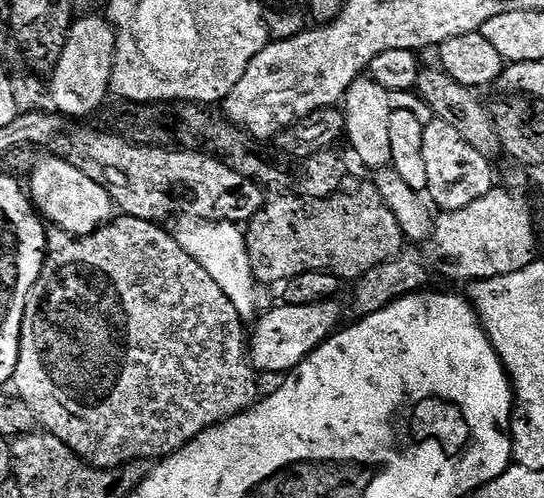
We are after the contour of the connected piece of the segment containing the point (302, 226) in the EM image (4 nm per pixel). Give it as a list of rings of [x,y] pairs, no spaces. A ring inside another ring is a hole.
[[[367,181],[364,187],[356,191],[338,193],[327,199],[307,199],[304,207],[279,207],[275,211],[275,239],[267,231],[250,232],[253,244],[253,266],[255,278],[260,284],[276,283],[282,285],[288,279],[301,277],[301,273],[310,271],[328,271],[340,281],[358,281],[369,269],[381,265],[390,259],[398,259],[405,245],[404,233],[397,217],[390,211],[389,205],[382,199],[374,182]]]

